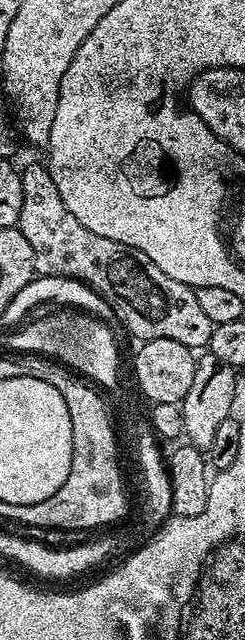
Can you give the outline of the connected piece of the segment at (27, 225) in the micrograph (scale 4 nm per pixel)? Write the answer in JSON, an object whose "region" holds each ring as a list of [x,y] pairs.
{"region":[[[45,163],[30,164],[21,169],[22,193],[24,202],[20,206],[20,218],[16,225],[28,238],[28,246],[32,246],[34,270],[38,276],[62,276],[64,279],[80,280],[92,291],[97,292],[106,303],[107,309],[138,339],[138,342],[155,340],[156,338],[172,338],[172,342],[180,342],[191,350],[202,350],[209,345],[215,324],[208,322],[200,305],[196,303],[196,294],[184,282],[176,282],[176,278],[168,278],[146,252],[124,246],[120,242],[112,242],[112,238],[104,238],[100,234],[92,234],[88,226],[83,226],[76,214],[64,206],[64,198],[60,198],[60,190],[56,190],[56,182],[52,182],[52,174]]]}

